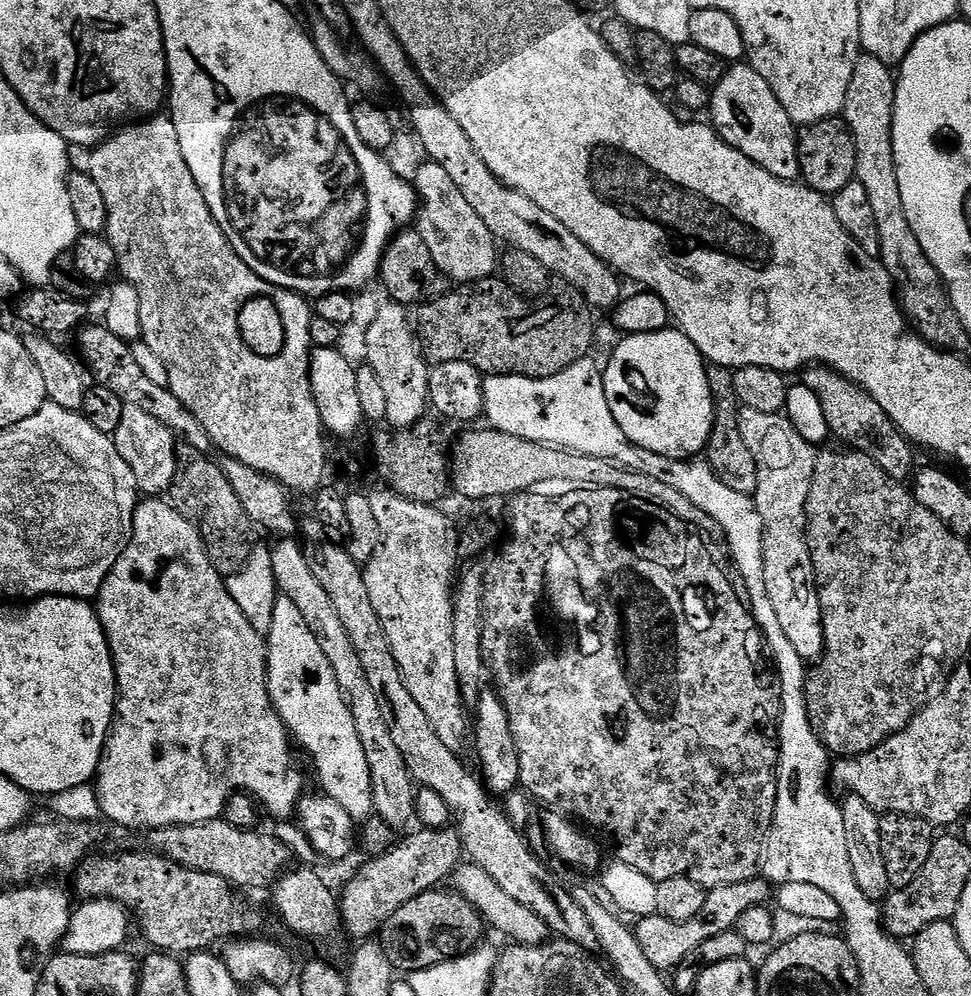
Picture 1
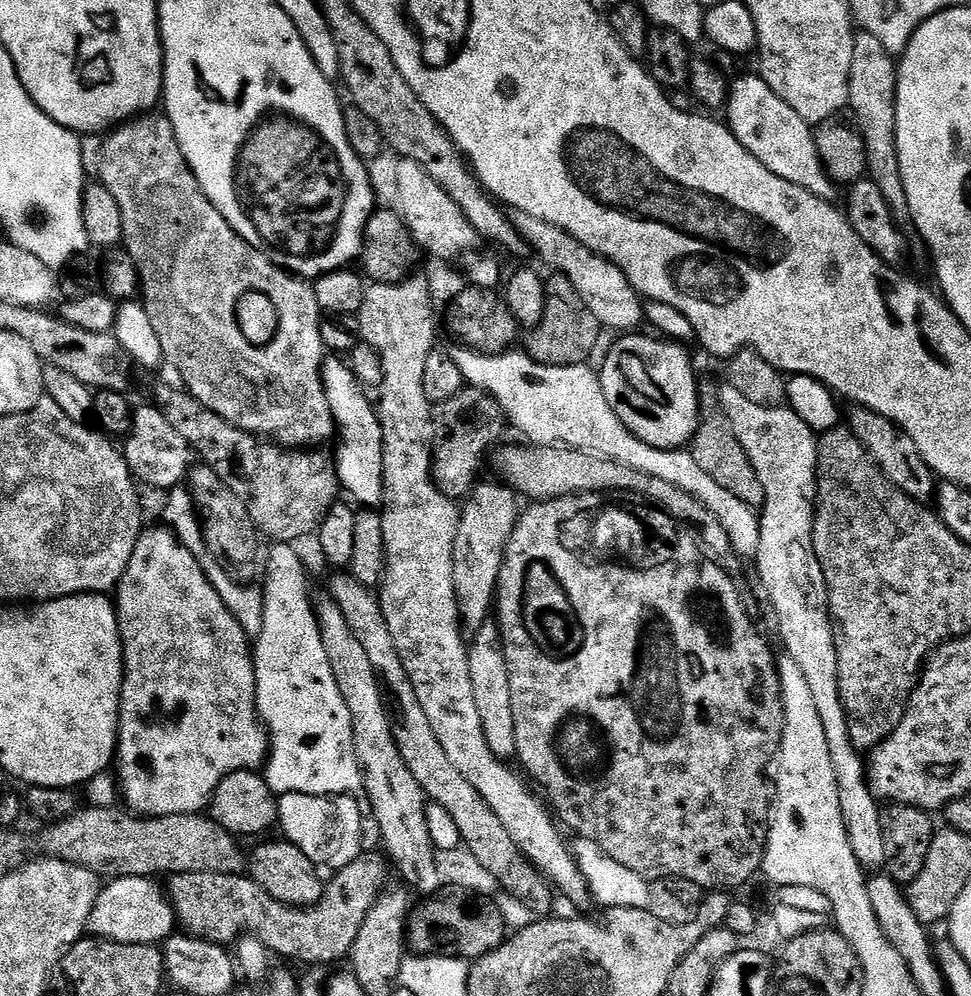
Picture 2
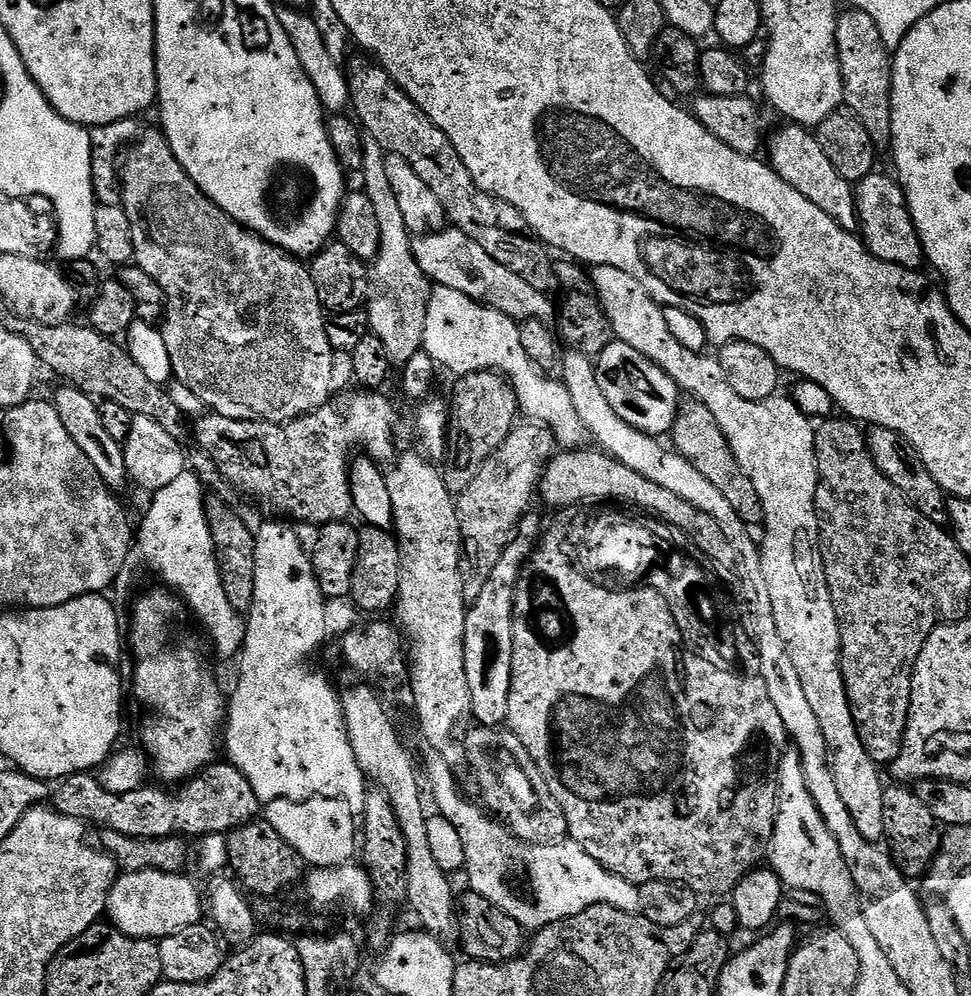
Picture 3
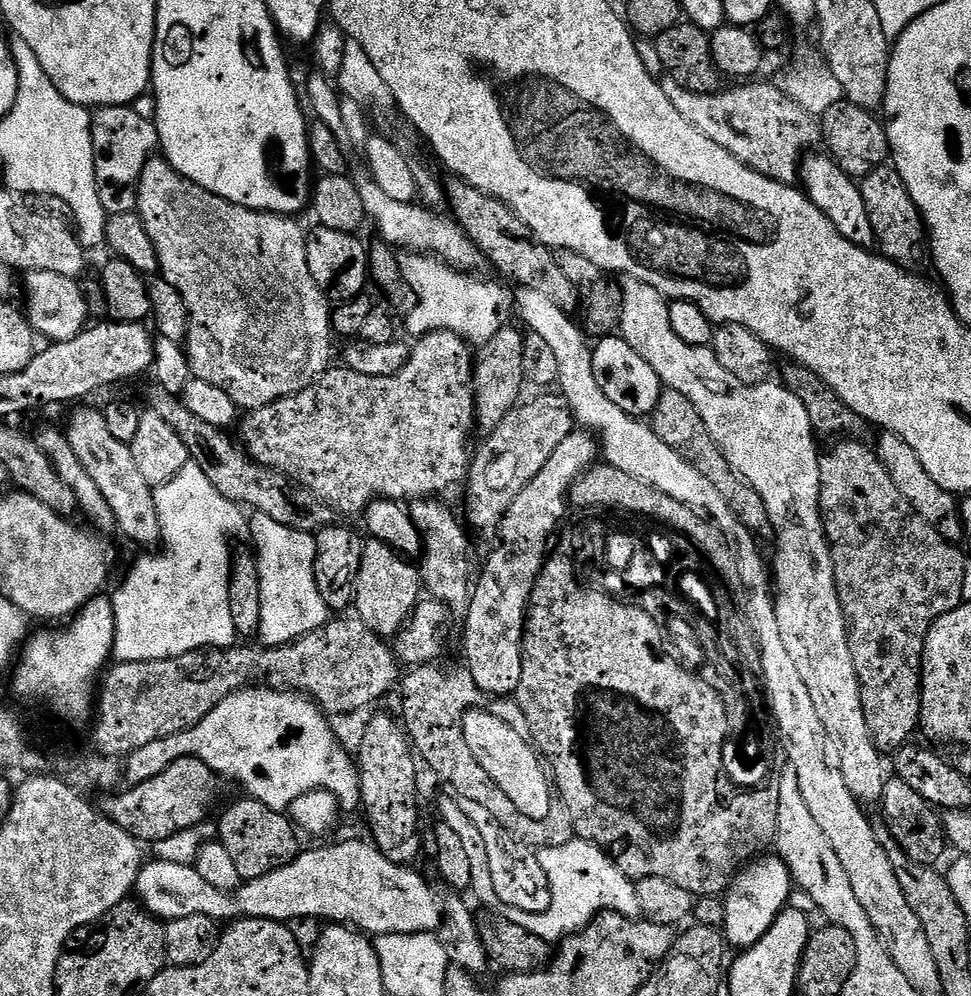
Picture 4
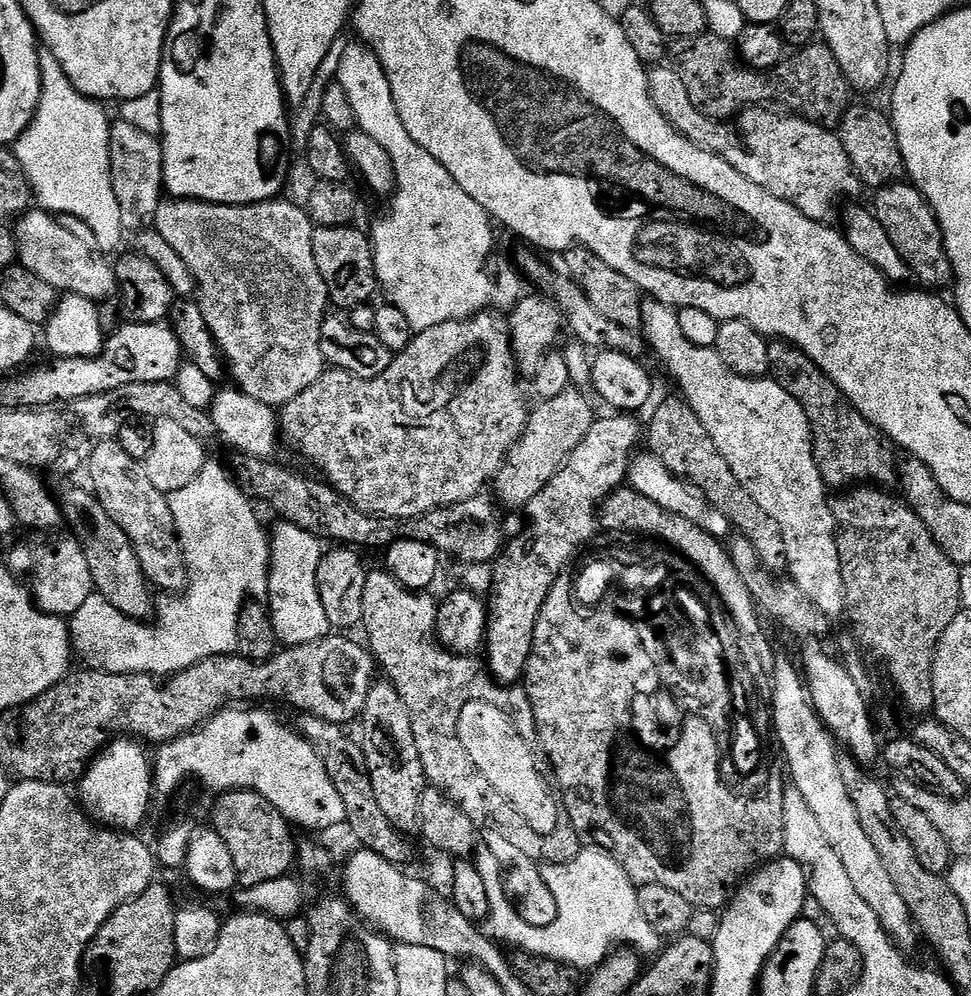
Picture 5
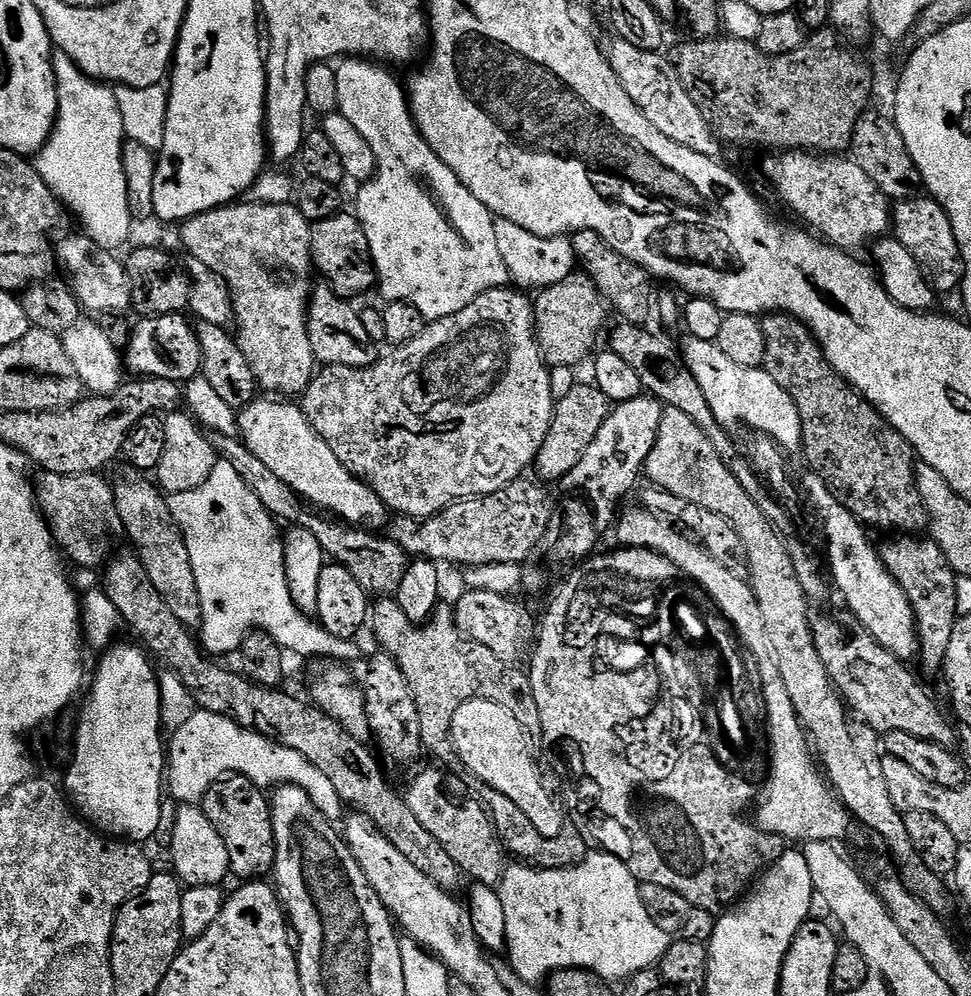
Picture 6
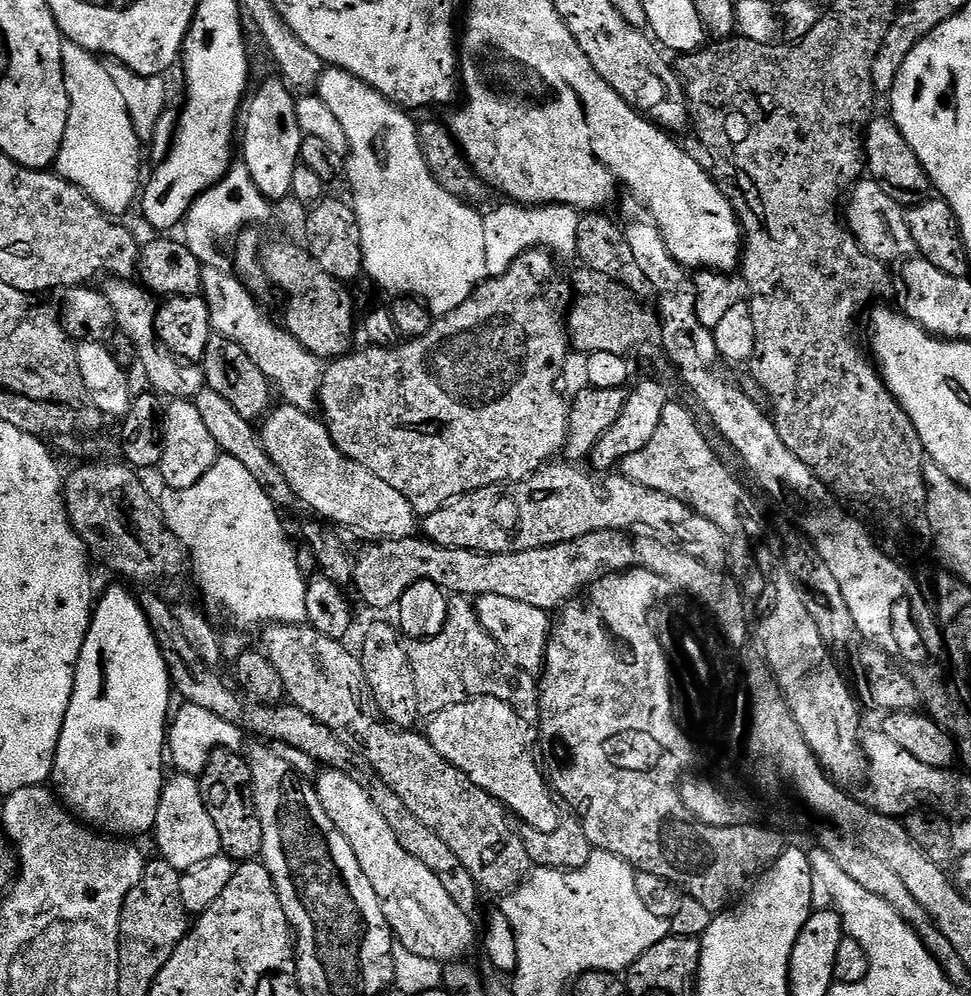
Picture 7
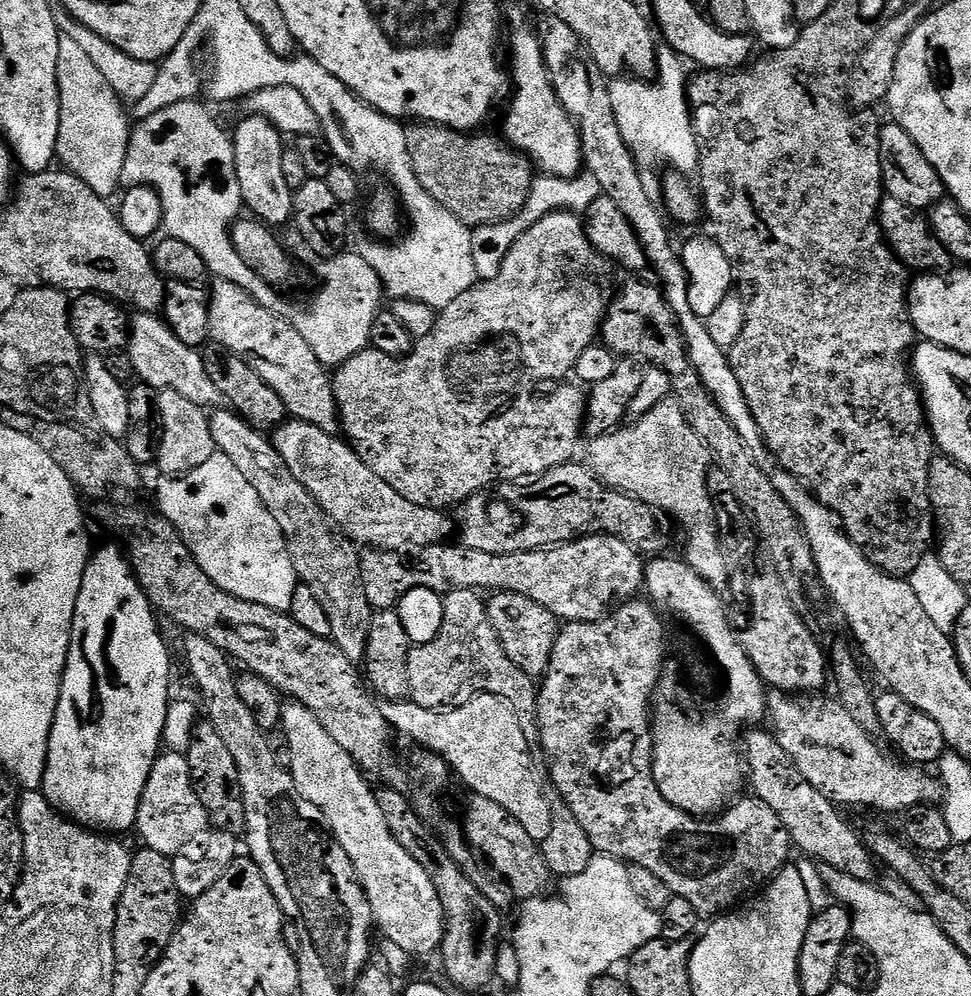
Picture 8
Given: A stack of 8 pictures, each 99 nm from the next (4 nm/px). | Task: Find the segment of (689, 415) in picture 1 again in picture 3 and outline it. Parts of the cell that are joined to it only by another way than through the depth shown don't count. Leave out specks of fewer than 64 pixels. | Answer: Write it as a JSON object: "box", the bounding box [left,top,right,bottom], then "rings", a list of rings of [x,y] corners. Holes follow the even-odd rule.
{"box":[595,342,682,438],"rings":[[[613,342],[595,357],[598,386],[602,386],[602,394],[606,394],[606,402],[614,406],[614,414],[622,418],[630,426],[640,432],[657,438],[671,433],[676,412],[680,408],[682,393],[680,387],[654,362],[650,362],[634,346],[626,346]]]}

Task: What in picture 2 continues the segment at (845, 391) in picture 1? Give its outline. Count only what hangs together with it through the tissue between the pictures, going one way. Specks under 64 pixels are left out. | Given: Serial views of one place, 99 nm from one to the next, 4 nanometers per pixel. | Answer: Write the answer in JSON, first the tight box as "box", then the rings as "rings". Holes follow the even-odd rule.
{"box":[846,406,934,501],"rings":[[[852,406],[849,409],[848,414],[846,412],[846,427],[854,434],[854,438],[858,438],[858,442],[862,442],[868,459],[898,490],[902,490],[914,500],[927,501],[927,496],[929,499],[934,492],[934,473],[932,467],[922,458],[918,446],[914,446],[914,438],[897,428],[894,422],[890,422],[890,418],[880,416],[868,408]]]}

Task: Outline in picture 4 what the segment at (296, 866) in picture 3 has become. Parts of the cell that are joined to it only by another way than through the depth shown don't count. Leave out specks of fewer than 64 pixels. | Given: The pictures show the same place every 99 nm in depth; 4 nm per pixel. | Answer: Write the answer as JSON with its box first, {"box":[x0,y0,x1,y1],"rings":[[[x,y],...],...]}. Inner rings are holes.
{"box":[218,798,302,882],"rings":[[[244,798],[238,804],[232,804],[220,816],[220,836],[218,843],[226,846],[226,850],[230,853],[230,859],[234,861],[234,866],[238,870],[241,881],[247,882],[257,880],[271,872],[277,872],[280,868],[292,863],[301,851],[302,845],[296,841],[294,824],[284,812],[275,812],[270,806],[264,804],[260,798]]]}

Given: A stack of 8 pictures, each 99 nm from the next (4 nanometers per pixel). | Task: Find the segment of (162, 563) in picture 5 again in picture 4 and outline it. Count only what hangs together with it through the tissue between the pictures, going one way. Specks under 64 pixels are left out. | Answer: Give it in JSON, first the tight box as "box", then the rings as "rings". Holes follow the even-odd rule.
{"box":[67,408,162,545],"rings":[[[84,408],[74,413],[67,437],[74,454],[78,454],[78,462],[86,466],[86,474],[90,474],[90,478],[94,478],[94,486],[102,490],[102,498],[106,498],[106,506],[110,506],[115,527],[120,527],[121,534],[129,536],[136,544],[159,545],[162,533],[153,485],[148,484],[142,470],[138,470],[131,447],[110,435],[103,411]]]}

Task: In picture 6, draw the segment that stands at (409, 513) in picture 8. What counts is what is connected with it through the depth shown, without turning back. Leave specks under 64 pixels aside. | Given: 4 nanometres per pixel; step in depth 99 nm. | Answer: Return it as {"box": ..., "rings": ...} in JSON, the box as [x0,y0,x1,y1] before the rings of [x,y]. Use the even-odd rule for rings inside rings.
{"box":[238,398,386,526],"rings":[[[280,398],[264,399],[268,400],[251,400],[238,412],[238,436],[250,450],[250,454],[255,454],[277,478],[282,478],[282,482],[293,488],[301,500],[341,521],[353,526],[364,526],[367,525],[367,520],[376,520],[380,515],[385,515],[386,509],[382,498],[378,498],[374,490],[367,488],[359,478],[350,474],[350,470],[346,470],[346,466],[342,466],[342,462],[338,462],[334,450],[330,450],[330,446],[326,446],[326,442],[316,433],[314,426],[310,426],[306,414],[299,406],[295,403],[283,404],[280,401],[283,399]]]}

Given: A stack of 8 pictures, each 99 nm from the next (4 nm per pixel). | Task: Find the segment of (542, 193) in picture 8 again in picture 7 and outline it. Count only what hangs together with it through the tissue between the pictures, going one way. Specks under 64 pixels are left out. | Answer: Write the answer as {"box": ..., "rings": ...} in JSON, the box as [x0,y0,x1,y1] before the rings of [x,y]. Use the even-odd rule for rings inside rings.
{"box":[484,202,581,277],"rings":[[[500,202],[492,213],[484,216],[486,230],[486,270],[489,277],[501,276],[524,252],[547,250],[557,257],[576,256],[576,239],[581,213],[565,204],[525,206],[515,202]]]}

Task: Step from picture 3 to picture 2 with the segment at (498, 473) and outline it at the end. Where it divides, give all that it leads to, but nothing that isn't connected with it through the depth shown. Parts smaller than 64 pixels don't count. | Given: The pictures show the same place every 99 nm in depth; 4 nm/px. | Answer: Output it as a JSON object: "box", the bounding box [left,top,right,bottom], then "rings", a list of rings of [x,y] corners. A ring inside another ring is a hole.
{"box":[454,482,522,634],"rings":[[[503,482],[495,483],[477,483],[459,509],[460,525],[454,538],[454,598],[463,631],[468,634],[476,633],[493,615],[504,552],[522,511],[522,504],[516,501],[517,493]]]}

